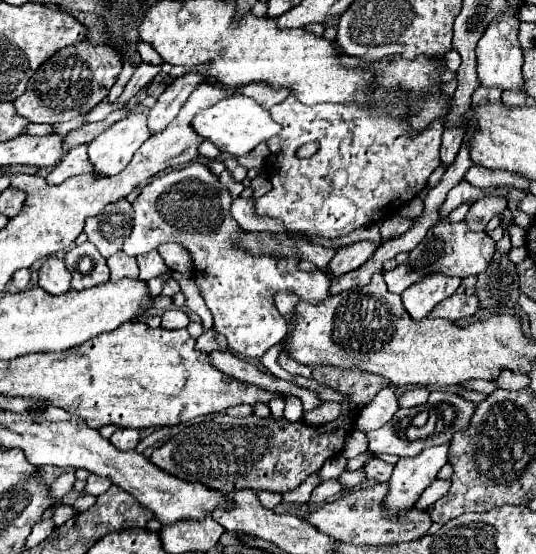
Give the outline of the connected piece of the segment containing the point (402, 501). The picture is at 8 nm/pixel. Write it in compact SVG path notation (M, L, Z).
M450 444L424 448L418 456L400 458L390 478L390 492L384 500L390 516L402 514L420 498L424 488L436 478L438 470L448 462Z

